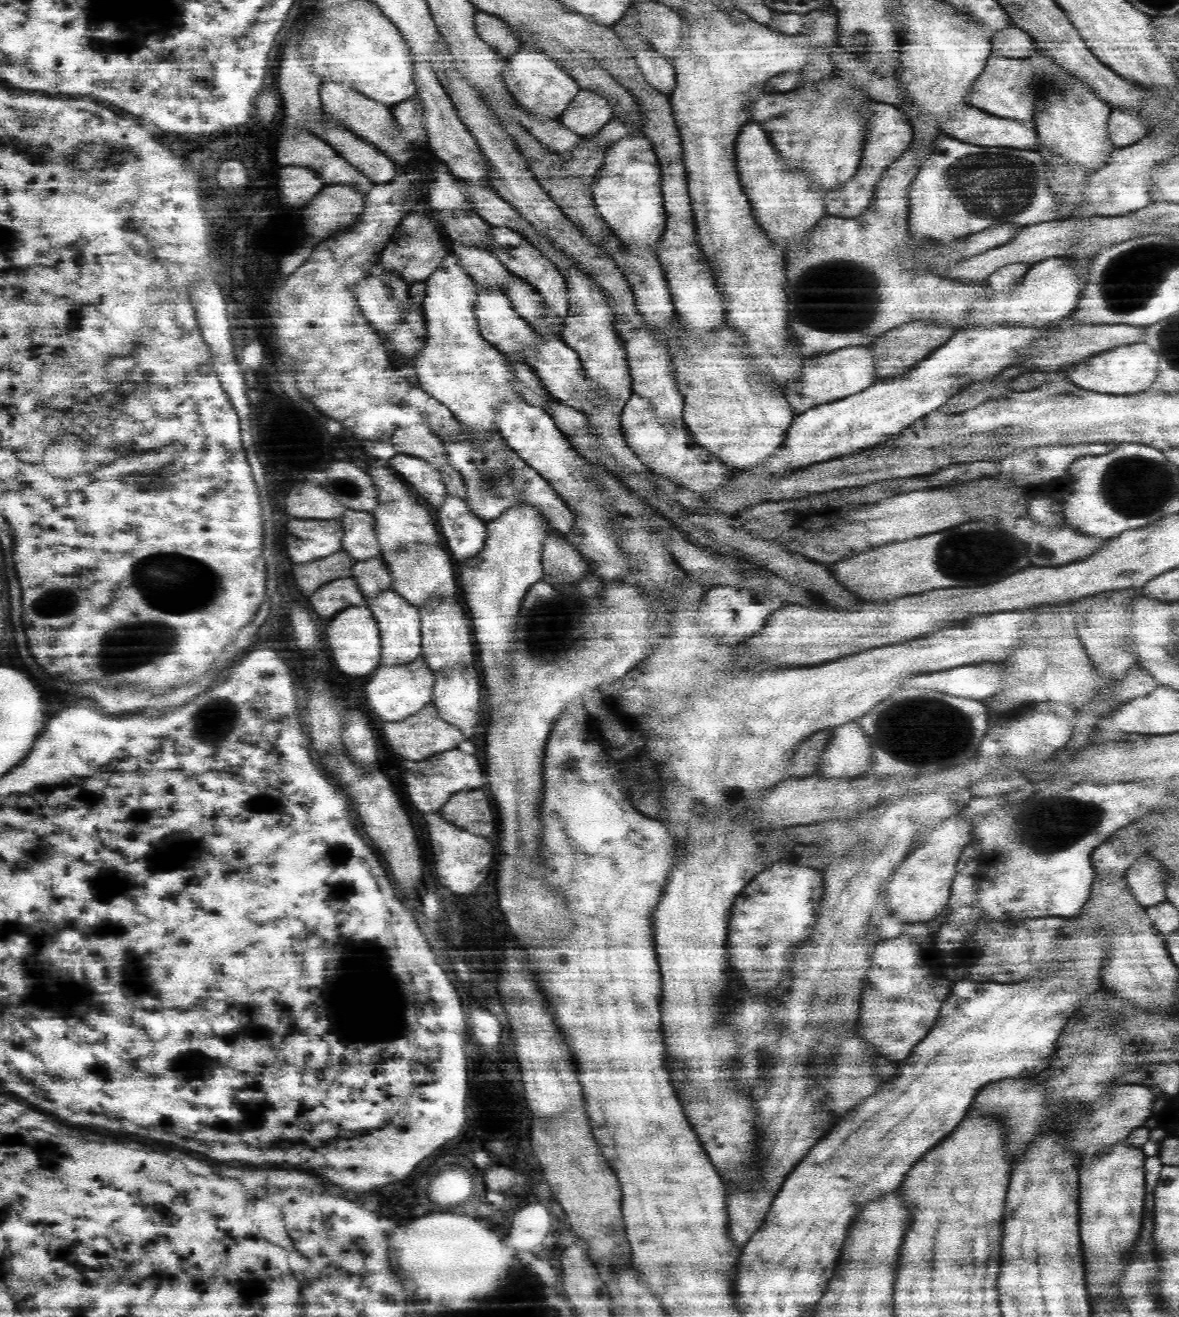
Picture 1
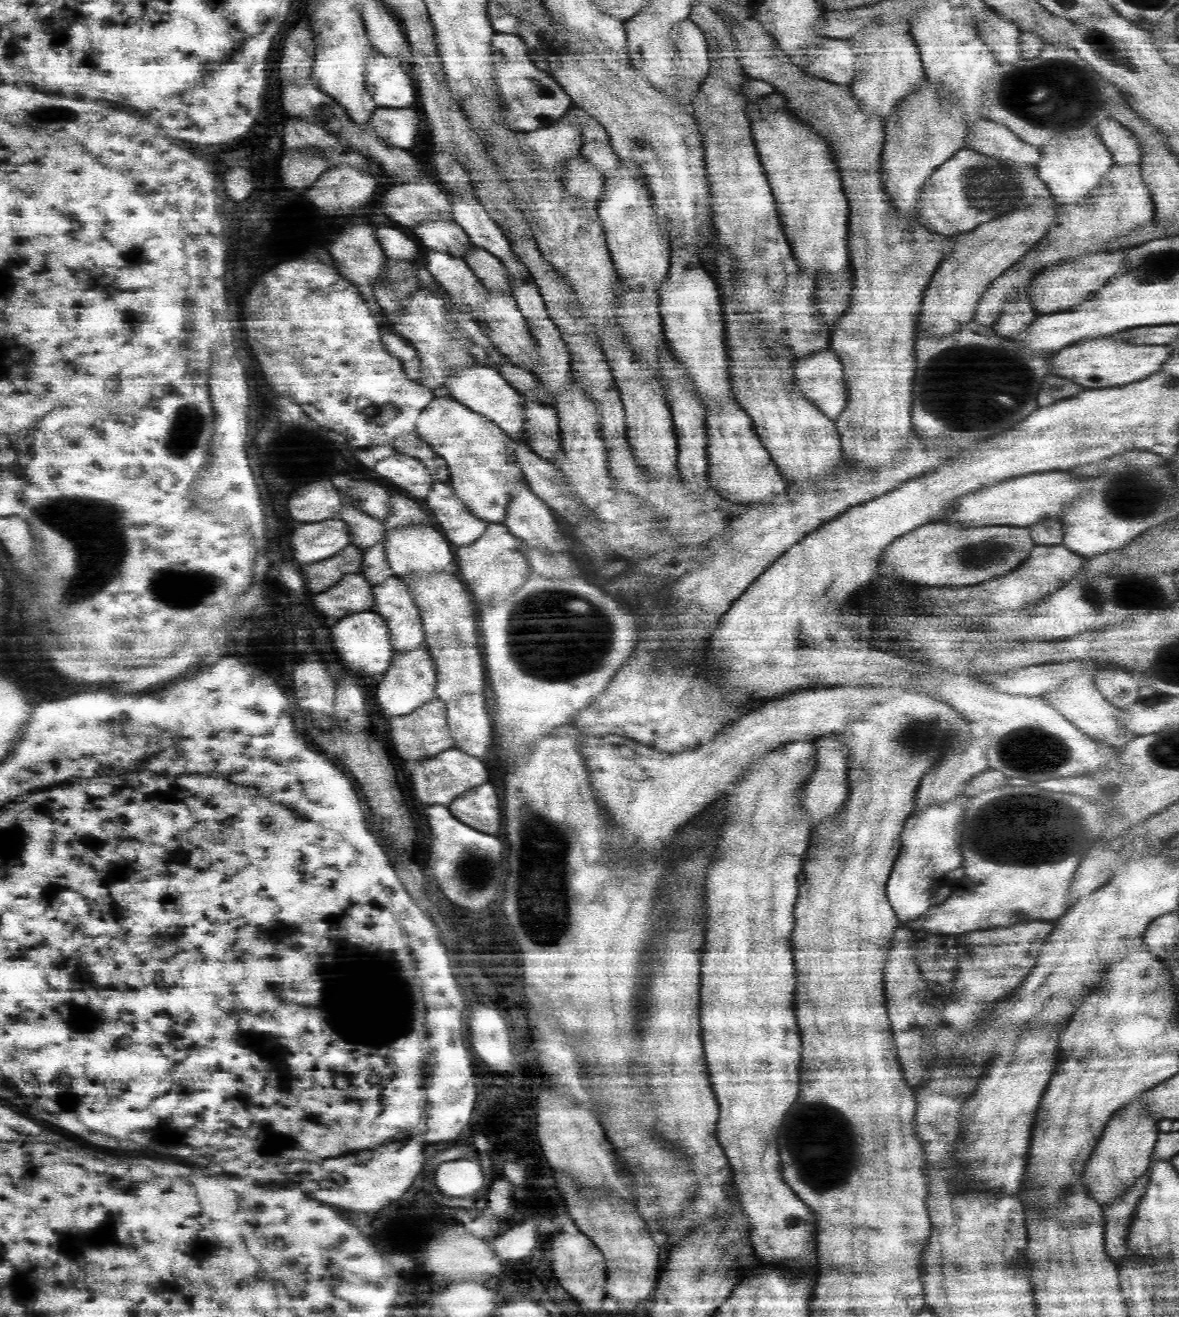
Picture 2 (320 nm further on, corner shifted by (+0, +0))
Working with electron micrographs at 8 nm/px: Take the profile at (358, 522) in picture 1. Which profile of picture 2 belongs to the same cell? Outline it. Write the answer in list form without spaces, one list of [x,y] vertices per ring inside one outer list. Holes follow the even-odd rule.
[[[344,502],[344,510],[340,512],[348,525],[351,534],[351,544],[359,549],[367,549],[375,544],[383,543],[386,533],[384,523],[373,516],[360,512],[358,508]]]

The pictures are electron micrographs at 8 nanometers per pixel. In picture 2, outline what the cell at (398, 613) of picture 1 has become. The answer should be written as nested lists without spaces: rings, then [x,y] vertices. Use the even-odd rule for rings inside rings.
[[[396,576],[388,577],[373,587],[373,595],[372,610],[386,621],[392,647],[396,652],[426,645],[418,605],[404,581]]]

